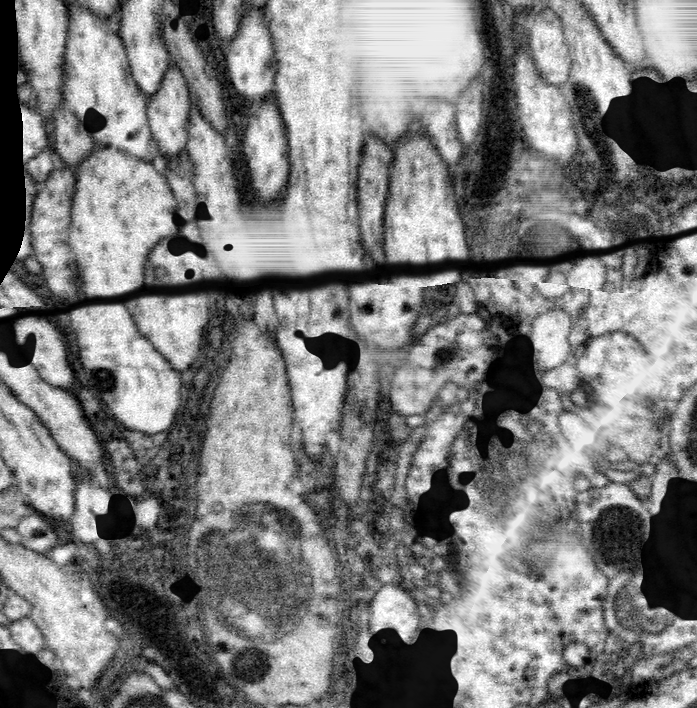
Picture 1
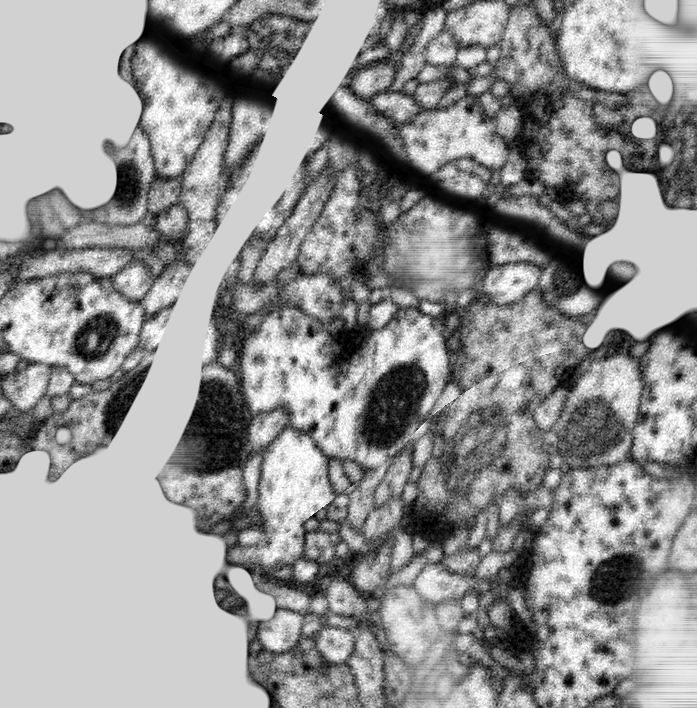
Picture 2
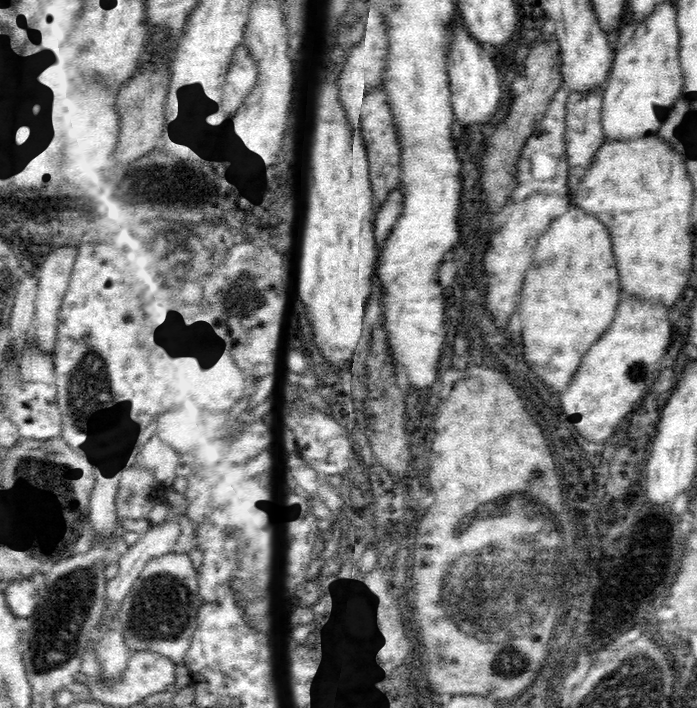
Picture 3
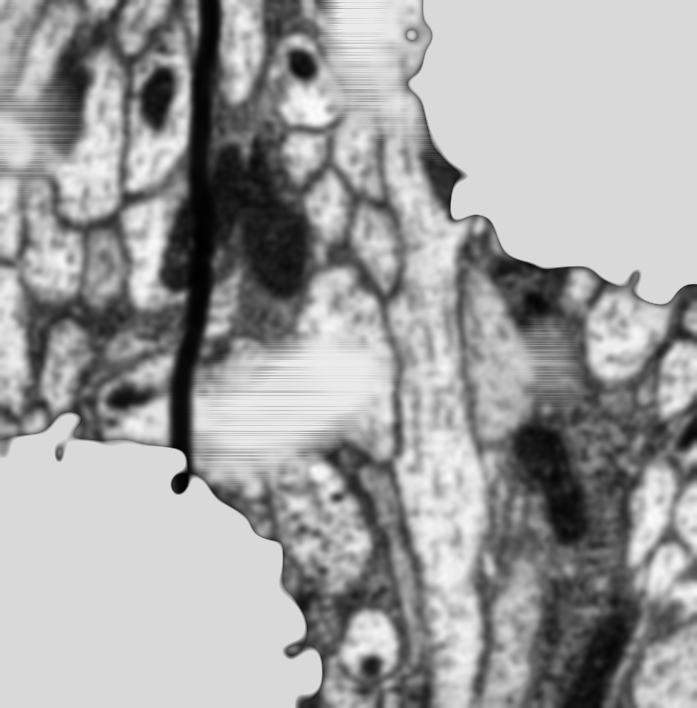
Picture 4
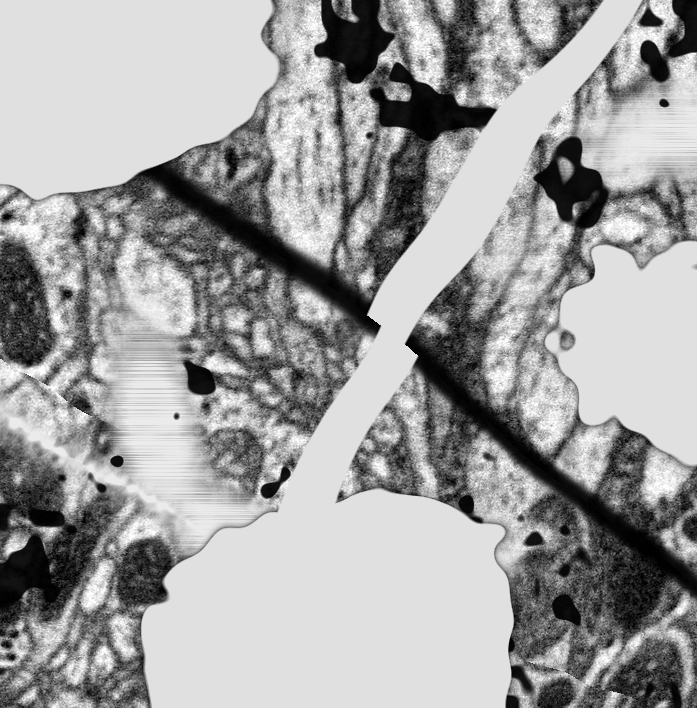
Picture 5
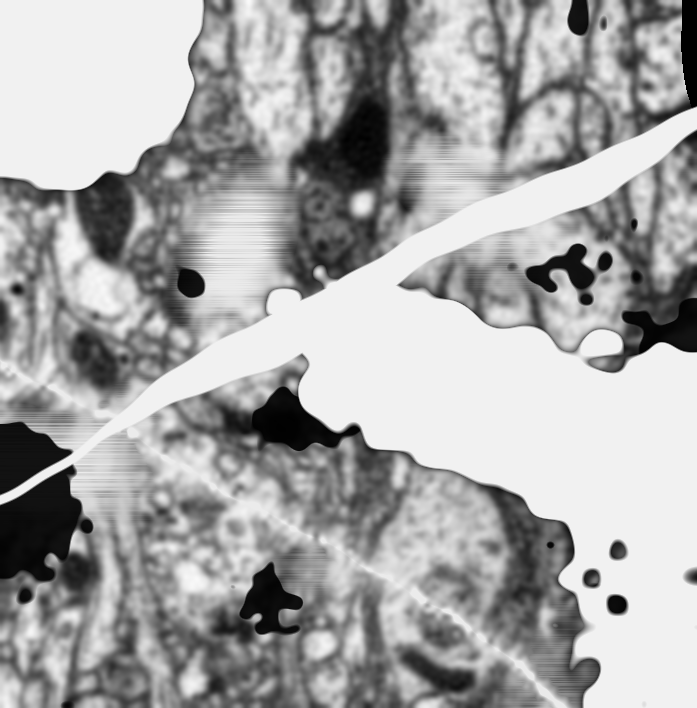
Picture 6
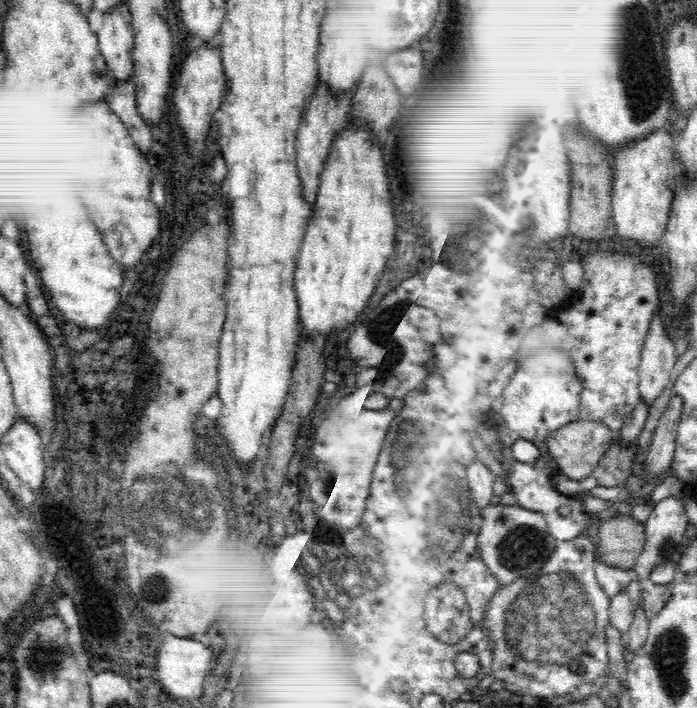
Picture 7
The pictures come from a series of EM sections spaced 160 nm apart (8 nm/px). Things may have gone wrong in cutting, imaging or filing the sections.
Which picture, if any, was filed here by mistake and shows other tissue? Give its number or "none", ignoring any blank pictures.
2

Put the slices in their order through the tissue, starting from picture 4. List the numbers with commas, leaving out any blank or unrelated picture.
4, 7, 1, 3, 5, 6

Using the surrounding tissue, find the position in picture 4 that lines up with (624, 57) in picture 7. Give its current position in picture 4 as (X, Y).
(85, 88)

